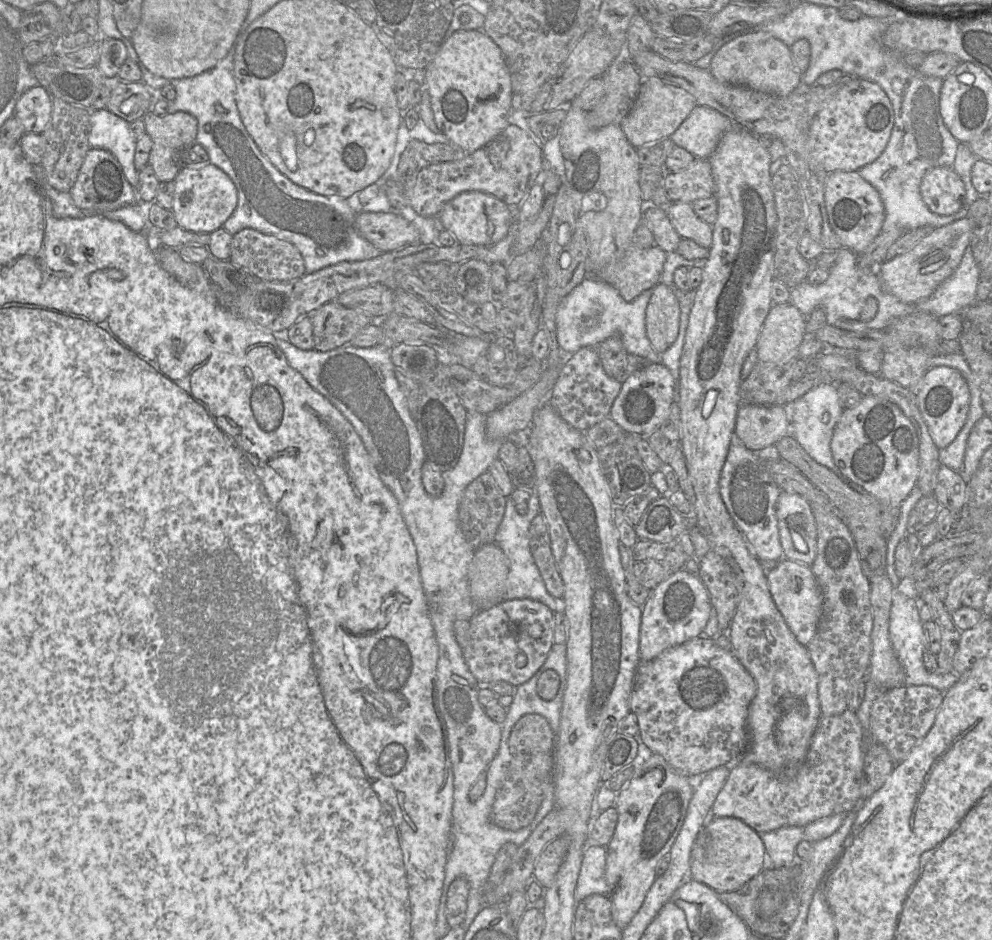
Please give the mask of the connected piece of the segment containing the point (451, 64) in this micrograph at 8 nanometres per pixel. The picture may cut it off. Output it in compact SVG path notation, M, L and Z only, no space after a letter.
M458 30L445 38L432 62L425 69L434 118L440 132L465 152L473 152L499 135L508 125L512 107L512 84L503 53L483 30Z

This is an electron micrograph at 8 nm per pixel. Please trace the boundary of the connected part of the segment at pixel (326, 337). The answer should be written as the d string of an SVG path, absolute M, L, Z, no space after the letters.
M334 300L308 316L313 324L314 349L321 352L350 345L350 341L362 329L370 324L381 326L384 318L347 308Z

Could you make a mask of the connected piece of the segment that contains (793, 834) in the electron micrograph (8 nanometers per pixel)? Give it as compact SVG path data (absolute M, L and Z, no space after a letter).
M785 826L769 832L760 832L767 862L774 868L793 865L797 860L796 846L804 839L804 828L800 826Z

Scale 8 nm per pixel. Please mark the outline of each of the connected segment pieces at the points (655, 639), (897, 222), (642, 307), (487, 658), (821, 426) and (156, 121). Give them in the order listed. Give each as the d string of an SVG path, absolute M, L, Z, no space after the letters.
M679 569L659 583L642 606L640 626L641 661L650 661L665 650L680 645L703 632L713 607L701 579L685 569Z
M805 1L793 5L788 14L777 20L723 36L719 39L720 42L717 40L712 51L718 51L737 37L757 31L767 32L789 47L800 39L806 39L810 43L811 55L802 82L808 86L815 85L817 78L830 70L840 70L845 75L877 83L892 103L894 126L883 153L858 172L878 191L883 201L885 219L882 231L894 227L910 230L928 226L934 229L965 218L968 207L948 216L931 212L920 193L922 179L929 170L938 167L952 168L960 144L949 132L940 114L943 79L922 74L917 68L907 65L902 59L902 54L884 46L882 37L889 20L862 16L857 20L848 21L833 7Z
M586 277L558 305L556 313L557 341L568 355L583 347L597 347L612 335L619 335L628 354L640 356L649 363L659 363L660 353L652 347L646 333L646 309L653 288L644 290L632 301L626 301L610 284Z
M533 599L504 600L479 609L469 622L467 645L462 647L462 653L480 686L504 681L517 687L527 682L545 663L554 645L554 612Z
M837 382L819 384L793 403L781 405L786 405L791 414L791 433L793 433L807 454L819 464L829 468L836 476L845 481L855 491L863 495L869 495L862 486L844 476L833 459L830 444L834 428L844 410L838 396Z
M175 112L173 114L155 115L147 113L144 118L146 134L153 141L148 164L154 170L159 181L174 180L182 166L185 166L185 150L196 143L198 122L196 118L187 112Z

